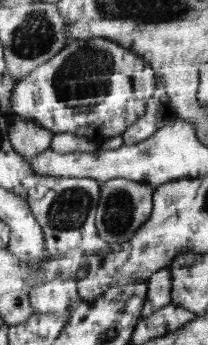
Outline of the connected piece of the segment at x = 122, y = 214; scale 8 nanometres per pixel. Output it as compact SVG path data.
M113 178L102 182L97 209L97 229L102 239L106 243L121 244L134 236L153 212L154 192L155 188L151 185L135 182L134 179Z

